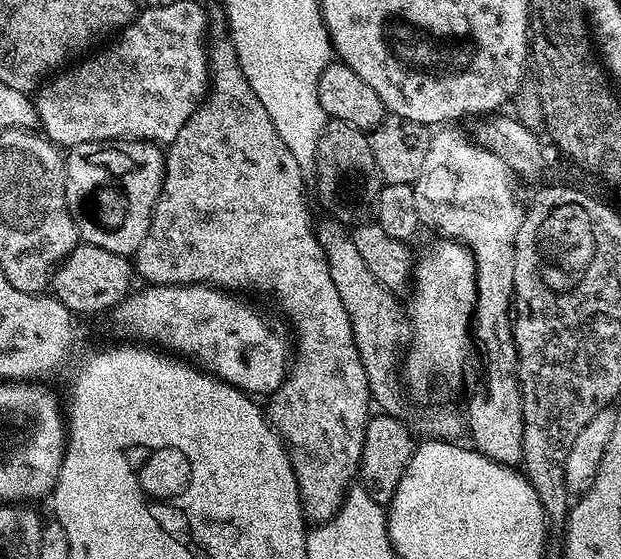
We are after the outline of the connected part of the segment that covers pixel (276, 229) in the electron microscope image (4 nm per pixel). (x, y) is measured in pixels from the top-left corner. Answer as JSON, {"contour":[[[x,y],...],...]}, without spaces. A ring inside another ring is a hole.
{"contour":[[[225,34],[218,35],[209,40],[206,61],[210,64],[210,81],[205,99],[184,121],[184,129],[176,133],[176,137],[168,145],[165,152],[166,172],[162,188],[158,194],[158,200],[154,206],[154,212],[150,215],[150,228],[140,245],[140,249],[132,256],[132,266],[139,280],[147,284],[159,287],[160,285],[188,285],[189,283],[205,283],[212,287],[220,287],[231,293],[247,293],[246,291],[263,291],[266,295],[274,295],[278,307],[290,318],[294,326],[292,331],[293,347],[292,362],[286,372],[286,379],[278,389],[268,396],[264,411],[268,416],[278,436],[285,442],[290,454],[290,464],[298,482],[298,497],[302,502],[302,514],[306,516],[311,524],[327,523],[344,501],[347,491],[350,490],[358,474],[358,462],[364,445],[364,429],[366,421],[372,414],[372,400],[370,397],[370,386],[368,377],[364,373],[364,365],[360,361],[360,353],[354,344],[352,325],[348,321],[348,313],[344,313],[344,305],[340,301],[340,293],[336,293],[336,285],[332,285],[332,277],[328,273],[326,258],[322,247],[318,243],[315,224],[310,224],[310,211],[306,208],[306,195],[302,192],[302,175],[304,169],[295,157],[288,151],[288,147],[277,136],[273,128],[272,120],[268,112],[260,103],[260,98],[252,91],[244,73],[241,72],[240,61],[237,60],[236,49],[233,42]]]}

